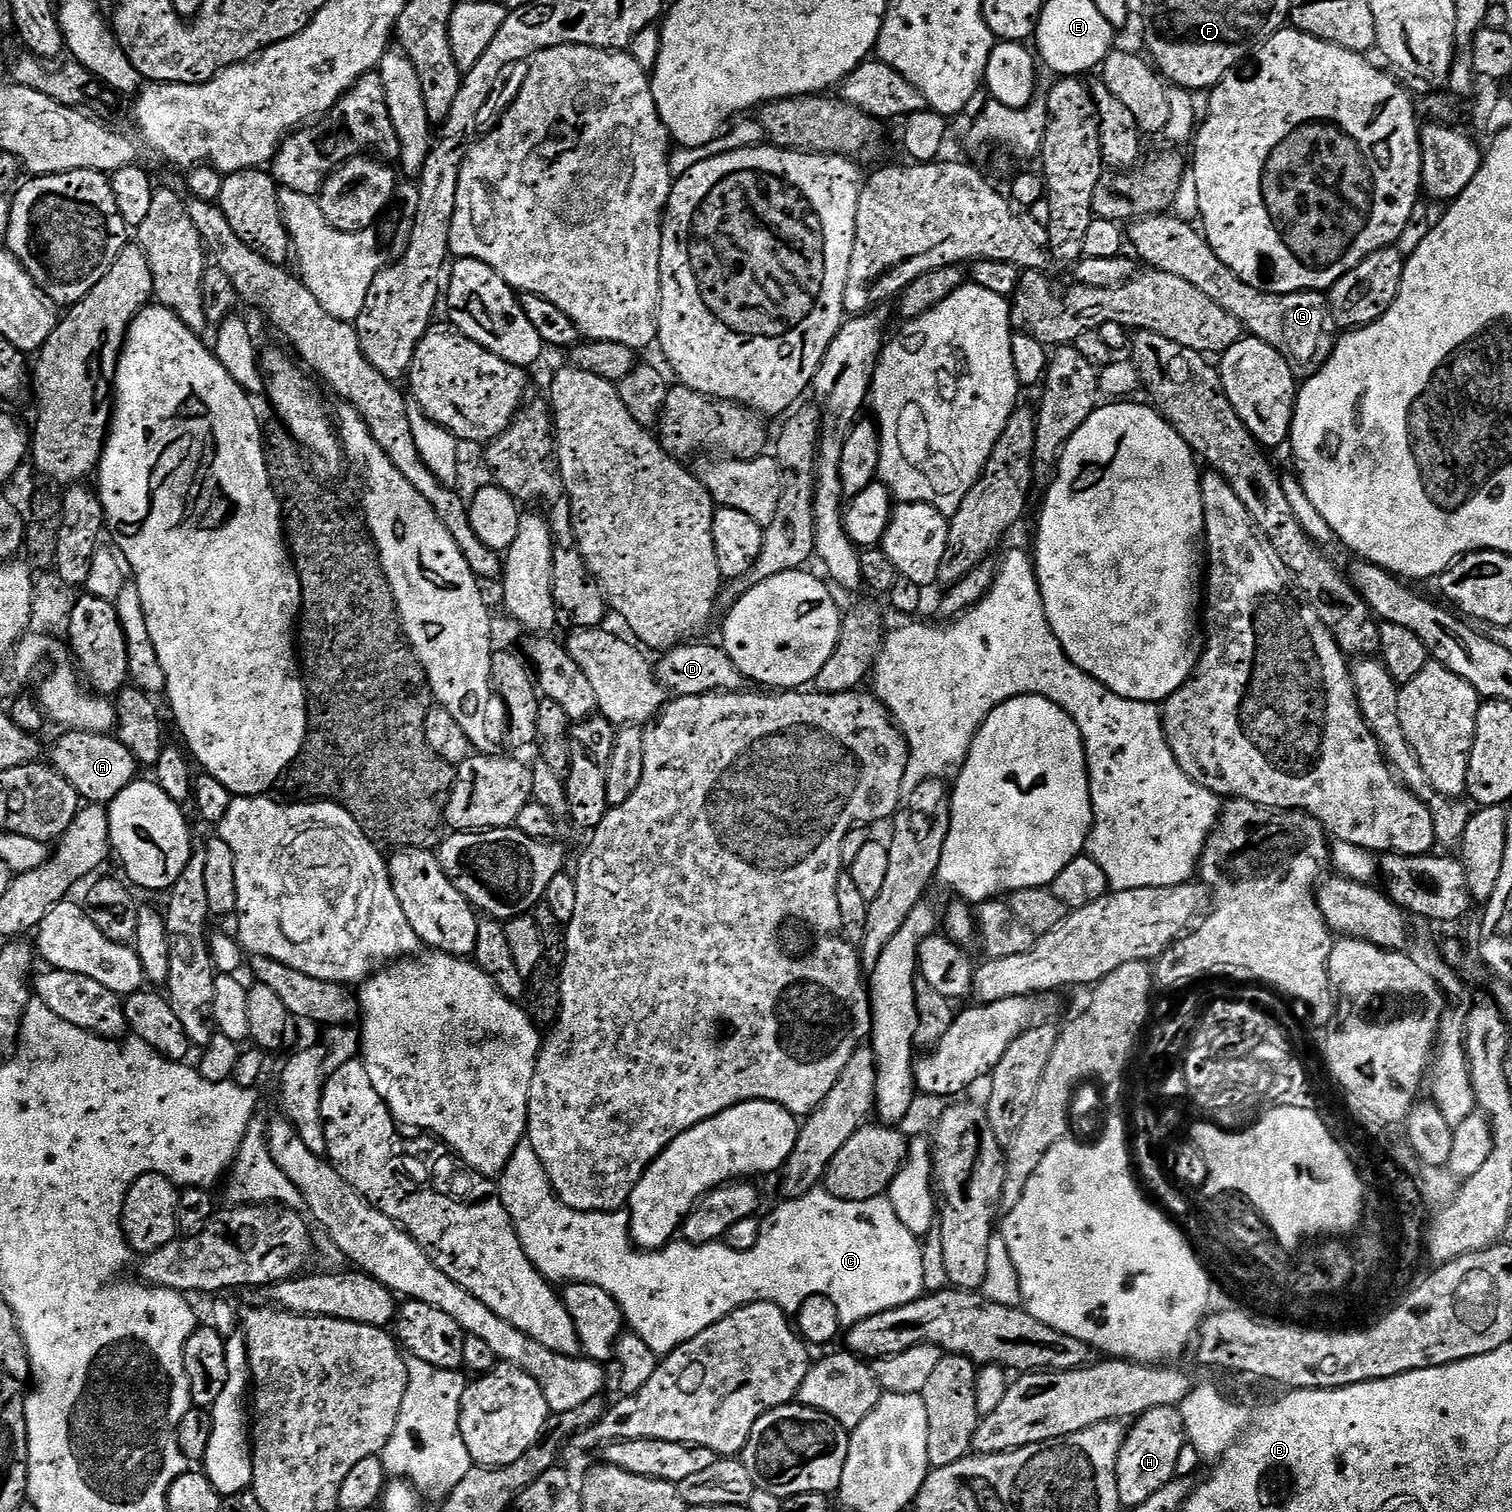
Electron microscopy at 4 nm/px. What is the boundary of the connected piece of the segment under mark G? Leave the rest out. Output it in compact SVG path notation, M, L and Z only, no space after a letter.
M1175 214L1147 216L1144 220L1133 220L1127 225L1126 240L1129 245L1132 243L1131 251L1141 261L1144 259L1148 263L1145 265L1149 269L1174 274L1190 282L1190 286L1198 286L1198 290L1202 290L1206 298L1218 302L1226 314L1234 314L1234 318L1238 318L1238 322L1251 335L1274 346L1274 350L1286 358L1298 380L1311 377L1328 360L1328 353L1332 349L1331 341L1325 339L1327 332L1332 334L1338 330L1336 322L1331 319L1327 297L1319 292L1274 294L1242 282L1242 278L1238 278L1230 266L1221 262L1218 254L1214 254L1203 231L1199 227L1192 227L1196 226Z

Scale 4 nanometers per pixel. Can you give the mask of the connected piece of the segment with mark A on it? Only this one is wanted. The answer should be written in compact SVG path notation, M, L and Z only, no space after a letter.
M71 730L60 735L64 736L53 742L49 752L47 749L46 760L55 772L62 774L66 782L70 782L70 786L74 786L81 801L107 806L138 778L138 763L134 754L115 735Z

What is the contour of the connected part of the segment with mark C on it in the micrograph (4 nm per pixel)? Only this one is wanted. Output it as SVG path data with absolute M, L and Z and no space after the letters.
M522 1142L517 1146L510 1158L510 1162L504 1167L503 1172L500 1173L498 1177L498 1195L510 1214L514 1230L518 1234L518 1238L530 1258L530 1262L544 1275L545 1280L549 1282L560 1280L559 1282L589 1284L590 1286L598 1286L602 1290L606 1290L606 1294L610 1294L618 1302L620 1312L624 1315L625 1325L630 1329L630 1332L646 1342L646 1345L658 1358L669 1356L678 1346L690 1342L690 1338L702 1334L702 1330L714 1326L714 1322L718 1322L723 1316L729 1316L734 1310L738 1310L744 1304L754 1304L757 1302L776 1304L785 1314L795 1314L802 1306L802 1302L806 1302L806 1298L825 1296L838 1310L838 1318L841 1325L851 1326L862 1322L866 1318L870 1318L874 1314L882 1314L886 1310L894 1310L898 1306L906 1306L910 1302L919 1300L924 1292L924 1283L922 1282L922 1254L924 1250L921 1241L898 1220L894 1207L884 1196L870 1198L866 1202L846 1202L845 1200L834 1198L829 1192L817 1190L806 1194L801 1200L784 1200L780 1202L780 1205L768 1217L763 1217L760 1226L760 1237L754 1246L754 1250L735 1252L727 1248L722 1242L702 1245L673 1242L659 1250L641 1250L635 1247L632 1243L630 1217L627 1211L575 1212L574 1209L566 1207L556 1196L556 1191L552 1188L552 1183L542 1166L542 1162L538 1162L538 1154L534 1154L534 1150L527 1142Z

